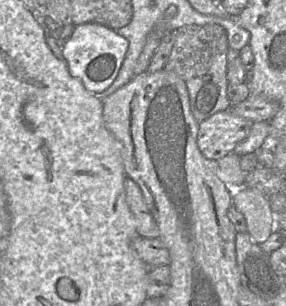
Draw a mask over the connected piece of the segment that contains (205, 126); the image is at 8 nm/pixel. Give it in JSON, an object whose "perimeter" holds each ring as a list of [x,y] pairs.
{"perimeter":[[[229,110],[217,112],[199,122],[198,148],[204,157],[217,161],[233,153],[236,145],[248,136],[252,125],[251,120]]]}

